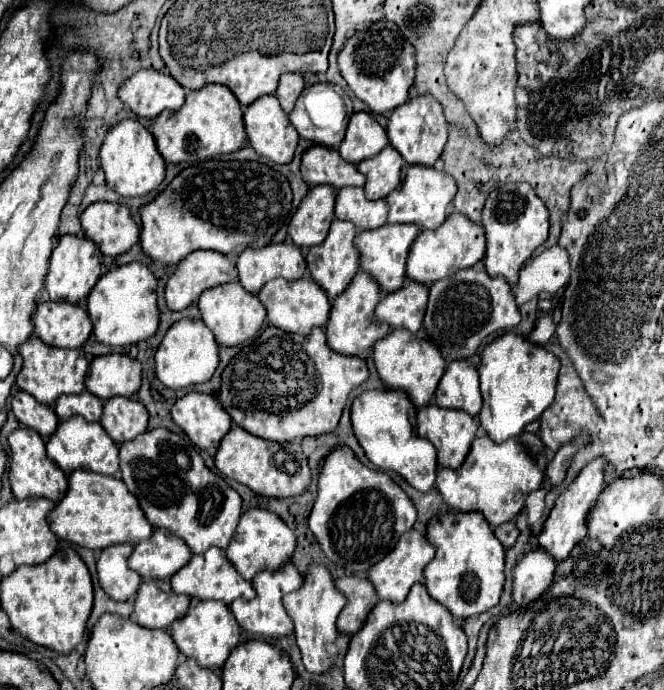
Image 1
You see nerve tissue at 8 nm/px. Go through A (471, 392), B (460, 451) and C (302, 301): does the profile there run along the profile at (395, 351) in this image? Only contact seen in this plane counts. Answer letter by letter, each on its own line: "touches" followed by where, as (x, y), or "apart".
A: touches (439, 382)
B: touches (425, 405)
C: apart

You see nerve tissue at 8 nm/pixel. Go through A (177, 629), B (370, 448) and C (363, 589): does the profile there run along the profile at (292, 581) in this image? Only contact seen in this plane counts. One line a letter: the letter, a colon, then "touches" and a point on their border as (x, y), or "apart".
A: touches (235, 617)
B: apart
C: apart

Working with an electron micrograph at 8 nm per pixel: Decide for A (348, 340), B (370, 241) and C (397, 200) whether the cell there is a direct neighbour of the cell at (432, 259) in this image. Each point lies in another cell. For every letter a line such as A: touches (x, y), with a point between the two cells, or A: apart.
A: apart
B: touches (407, 254)
C: touches (439, 226)

